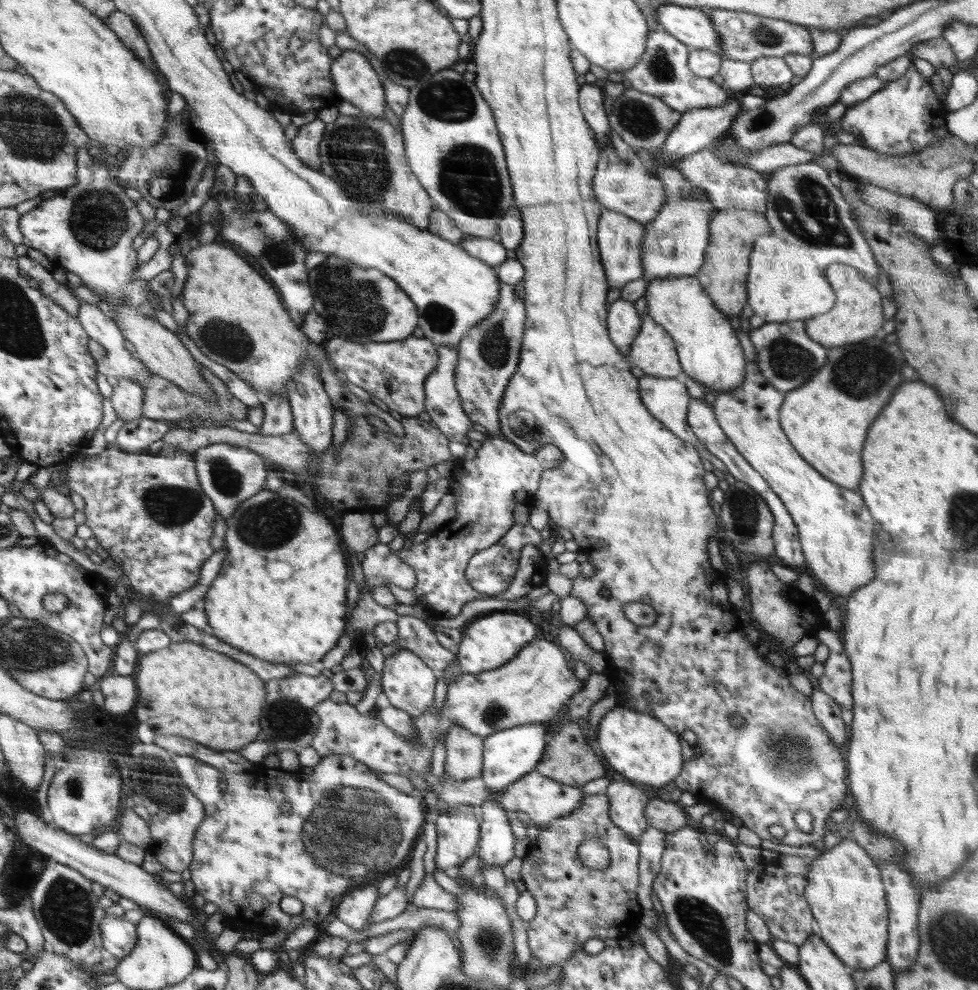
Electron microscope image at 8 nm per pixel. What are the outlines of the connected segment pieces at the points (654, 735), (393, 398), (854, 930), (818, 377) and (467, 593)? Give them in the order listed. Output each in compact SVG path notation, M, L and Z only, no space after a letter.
M617 705L602 717L595 738L612 770L638 786L662 787L676 780L682 770L679 737L654 716Z
M329 337L326 341L326 350L330 360L338 370L342 370L348 377L348 382L364 388L366 392L384 405L387 410L394 410L403 418L417 417L425 410L425 382L438 366L437 346L426 337L403 338L401 341L355 343L340 337Z
M846 836L829 851L824 850L808 868L804 898L810 905L818 935L850 971L870 970L881 964L884 940L888 938L888 910L877 863L859 843Z
M876 336L850 346L828 347L830 362L813 374L810 382L805 382L806 386L786 392L785 402L781 406L781 426L793 446L802 450L802 454L806 454L806 458L814 462L814 468L826 478L850 490L857 490L862 478L862 446L868 428L888 404L894 390L902 384L902 366L908 362L896 342L886 342L882 336Z
M490 435L488 439L481 442L474 459L460 462L462 468L458 470L458 487L452 490L457 502L456 517L424 542L412 545L410 549L403 547L396 554L402 562L414 569L417 583L413 590L418 604L438 619L453 619L461 613L464 604L491 597L474 590L466 580L465 570L470 557L496 544L500 538L506 537L506 532L515 523L514 507L525 504L526 498L537 492L541 474L548 468L558 467L563 458L562 451L554 445L542 445L534 454L526 454L503 436Z

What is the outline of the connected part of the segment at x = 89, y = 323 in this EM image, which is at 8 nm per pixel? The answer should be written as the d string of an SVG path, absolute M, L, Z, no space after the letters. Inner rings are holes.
M84 301L78 318L81 319L85 329L89 331L91 338L95 339L105 348L104 355L99 358L98 362L99 370L102 374L114 376L117 379L131 378L140 384L146 384L146 386L157 383L158 377L144 360L135 353L135 350L128 343L128 340L116 319L106 316L106 314L102 312L100 306L96 306L94 303L89 304Z

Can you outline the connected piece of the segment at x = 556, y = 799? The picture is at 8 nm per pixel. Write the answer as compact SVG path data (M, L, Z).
M536 769L526 776L520 777L512 785L508 785L498 796L497 802L507 812L524 811L531 818L531 823L539 828L547 829L547 826L561 816L570 814L576 810L585 796L580 786L566 786L553 778L542 776Z

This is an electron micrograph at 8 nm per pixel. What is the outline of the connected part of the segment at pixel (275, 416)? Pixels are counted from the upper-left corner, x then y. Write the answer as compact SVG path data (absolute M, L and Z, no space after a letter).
M268 394L263 397L264 420L259 435L278 436L293 432L291 404L283 394Z

